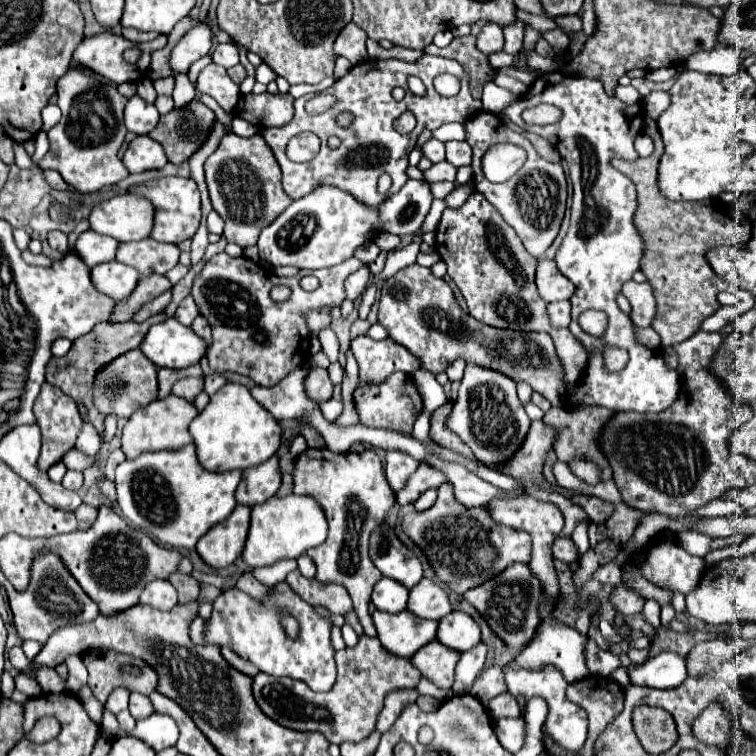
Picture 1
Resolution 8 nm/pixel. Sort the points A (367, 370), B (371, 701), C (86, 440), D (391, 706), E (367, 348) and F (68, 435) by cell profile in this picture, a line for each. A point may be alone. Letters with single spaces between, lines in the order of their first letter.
A E
B
C
D
F

